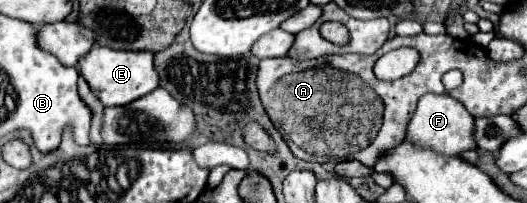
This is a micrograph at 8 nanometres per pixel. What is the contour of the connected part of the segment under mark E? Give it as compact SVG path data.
M95 46L81 62L79 72L99 96L103 106L125 106L159 86L159 76L153 62L153 52L117 52L105 46Z

